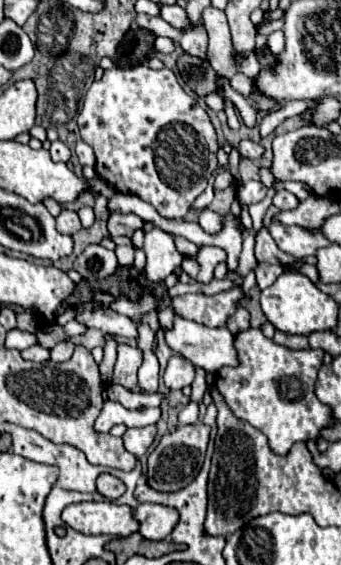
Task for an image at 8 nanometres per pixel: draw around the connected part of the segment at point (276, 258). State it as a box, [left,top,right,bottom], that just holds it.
[254,227,317,265]

